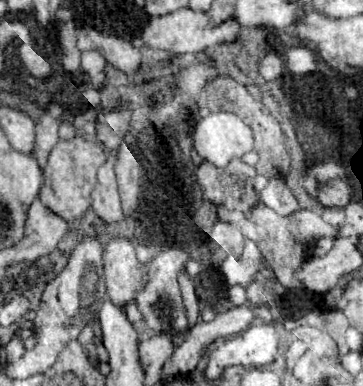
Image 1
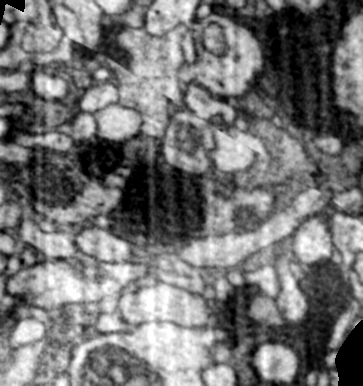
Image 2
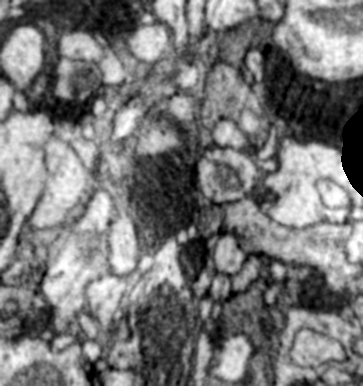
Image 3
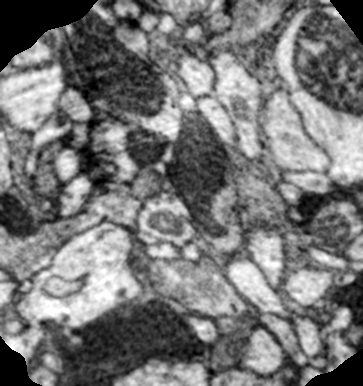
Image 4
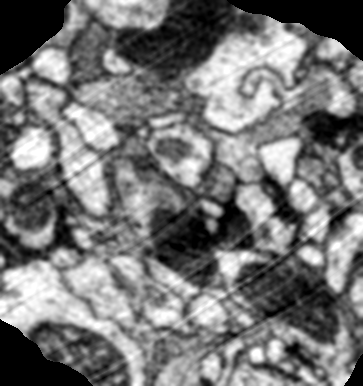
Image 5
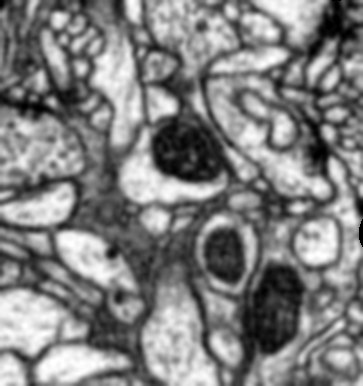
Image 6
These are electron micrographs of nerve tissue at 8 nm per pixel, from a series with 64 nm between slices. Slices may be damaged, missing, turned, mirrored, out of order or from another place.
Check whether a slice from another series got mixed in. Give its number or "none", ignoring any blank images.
6

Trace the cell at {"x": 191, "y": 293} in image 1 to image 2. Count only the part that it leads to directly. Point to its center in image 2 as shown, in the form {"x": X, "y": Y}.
{"x": 110, "y": 179}

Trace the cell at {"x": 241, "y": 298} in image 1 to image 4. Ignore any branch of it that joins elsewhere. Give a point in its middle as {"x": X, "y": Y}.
{"x": 77, "y": 138}

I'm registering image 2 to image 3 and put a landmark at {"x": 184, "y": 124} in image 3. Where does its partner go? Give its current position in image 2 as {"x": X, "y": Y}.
{"x": 234, "y": 198}

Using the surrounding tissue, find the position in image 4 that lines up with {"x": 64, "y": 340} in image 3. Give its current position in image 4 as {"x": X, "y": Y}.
{"x": 192, "y": 17}

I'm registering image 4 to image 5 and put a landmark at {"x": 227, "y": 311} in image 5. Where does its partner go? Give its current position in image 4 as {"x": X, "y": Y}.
{"x": 184, "y": 73}

